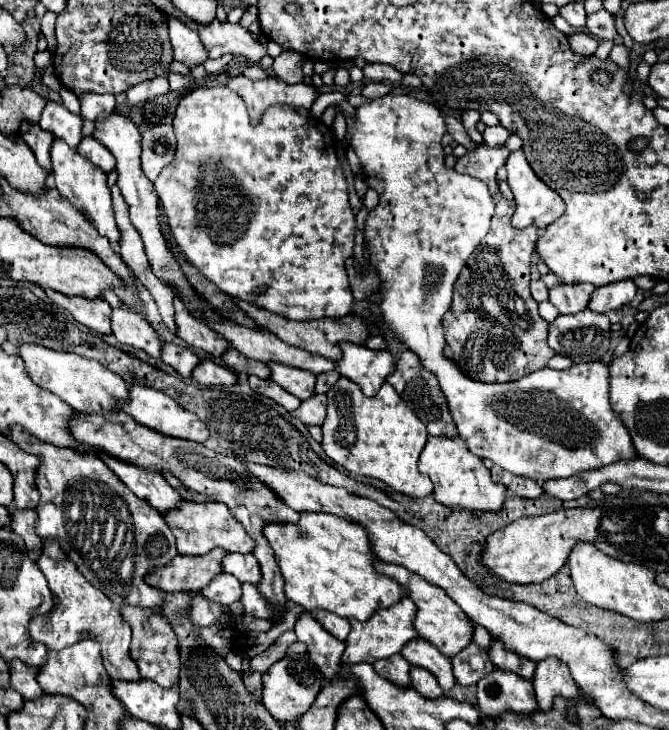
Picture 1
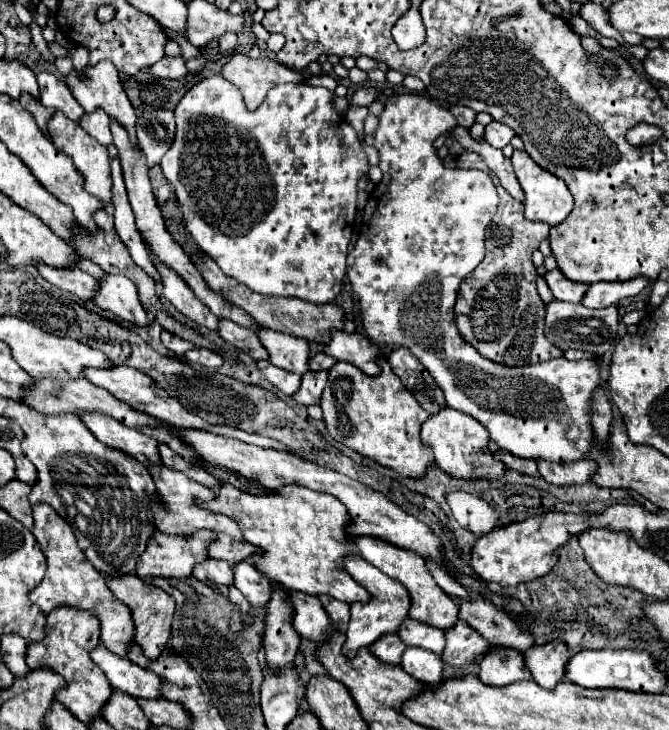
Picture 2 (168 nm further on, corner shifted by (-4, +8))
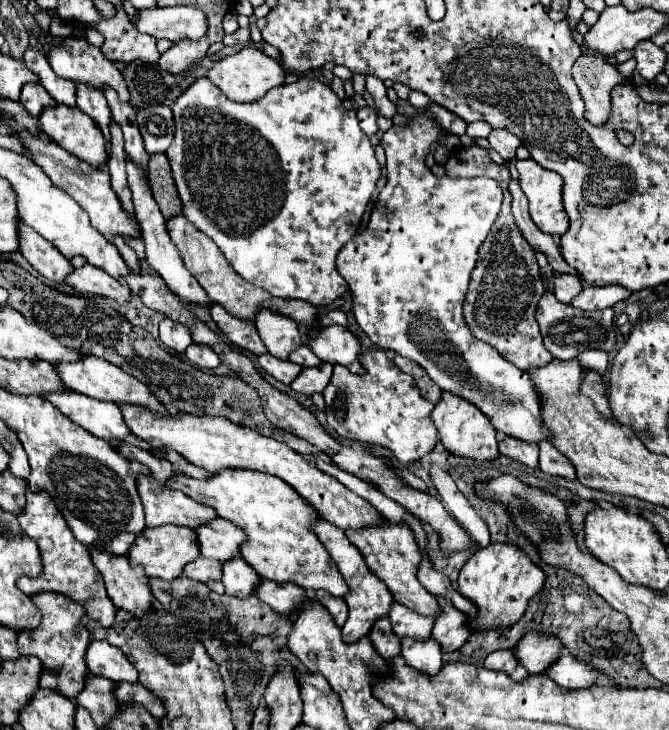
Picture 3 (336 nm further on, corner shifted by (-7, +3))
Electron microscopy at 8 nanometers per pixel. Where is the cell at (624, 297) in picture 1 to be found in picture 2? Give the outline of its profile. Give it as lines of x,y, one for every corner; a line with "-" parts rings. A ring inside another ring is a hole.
644,278
626,280
626,282
600,281
600,284
592,284
588,288
588,292
582,298
582,304
586,308
604,308
610,304
616,304
622,298
636,296
646,284
648,284
648,280
644,280

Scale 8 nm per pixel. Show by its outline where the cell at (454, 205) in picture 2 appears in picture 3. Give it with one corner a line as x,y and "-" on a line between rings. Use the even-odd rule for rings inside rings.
425,113
411,115
407,125
393,125
383,133
381,143
387,155
387,183
371,211
367,229
361,235
355,235
339,251
337,271
345,277
353,295
353,313
359,327
379,349
413,359
427,371
441,391
477,405
497,431
537,445
539,441
551,439
551,429
547,431
547,427
543,427
543,401
539,399
537,389
533,389
529,373
505,361
491,345
475,339
463,319
463,299
467,295
469,277
477,265
479,247
499,215
503,193
499,183
489,177
435,177
425,165
425,157
429,155
431,143
435,143
441,133
441,123

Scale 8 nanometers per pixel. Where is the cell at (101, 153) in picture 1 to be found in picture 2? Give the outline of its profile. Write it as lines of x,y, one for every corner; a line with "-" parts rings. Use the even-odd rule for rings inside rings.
96,108
94,112
90,114
84,114
80,118
80,126
92,134
92,138
96,138
100,144
104,146
110,146
112,144
112,132
110,132
110,116
102,110
102,108

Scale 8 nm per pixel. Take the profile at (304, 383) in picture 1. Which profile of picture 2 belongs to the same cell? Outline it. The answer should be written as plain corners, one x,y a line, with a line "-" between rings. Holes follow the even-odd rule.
262,328
258,332
258,338
264,344
264,348
268,350
270,362
274,366
296,372
296,374
304,374
310,370
308,368
310,348
304,338
280,336
280,332
268,332
266,328

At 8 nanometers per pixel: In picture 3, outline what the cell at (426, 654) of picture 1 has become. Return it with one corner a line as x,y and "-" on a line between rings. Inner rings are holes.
395,603
389,613
389,621
393,625
393,631
397,637
411,637
411,639
421,639
427,641
431,639
431,617
423,617
419,613
413,613
411,609

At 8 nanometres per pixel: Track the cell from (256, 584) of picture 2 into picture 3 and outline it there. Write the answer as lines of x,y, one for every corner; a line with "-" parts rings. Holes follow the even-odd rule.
233,557
223,563
223,579
225,593
233,597
249,597
255,593
255,585
259,585
259,575
255,569
247,565
241,557

